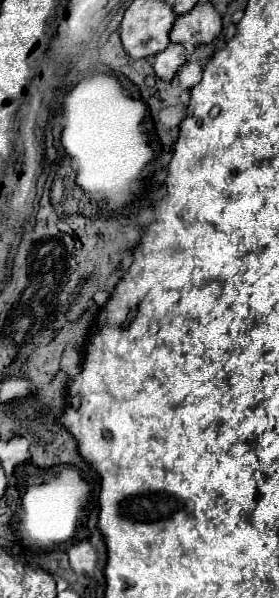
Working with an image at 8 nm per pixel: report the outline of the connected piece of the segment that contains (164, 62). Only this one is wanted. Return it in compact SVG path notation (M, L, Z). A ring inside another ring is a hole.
M171 42L165 50L161 50L161 54L155 54L153 70L161 80L171 80L185 62L185 58L187 58L187 50L183 48L183 44Z

